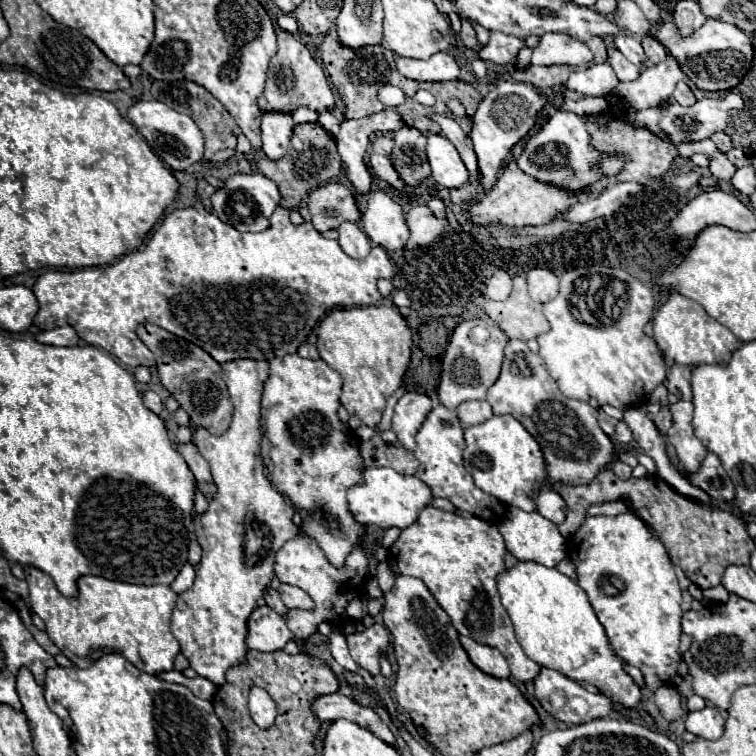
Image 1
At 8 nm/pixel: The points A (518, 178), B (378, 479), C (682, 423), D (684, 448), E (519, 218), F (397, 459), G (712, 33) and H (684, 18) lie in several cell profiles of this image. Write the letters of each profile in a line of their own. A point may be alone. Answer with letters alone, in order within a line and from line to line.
A E
B
C D
F
G
H

